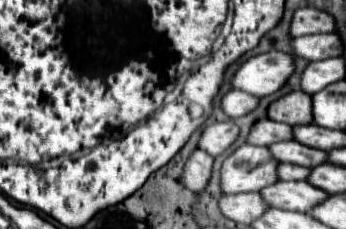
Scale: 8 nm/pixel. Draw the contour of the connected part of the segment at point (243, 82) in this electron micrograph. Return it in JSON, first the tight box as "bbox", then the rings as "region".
{"bbox":[231,52,293,98],"region":[[[285,52],[257,54],[231,76],[231,86],[257,98],[277,92],[293,72],[293,56]]]}

